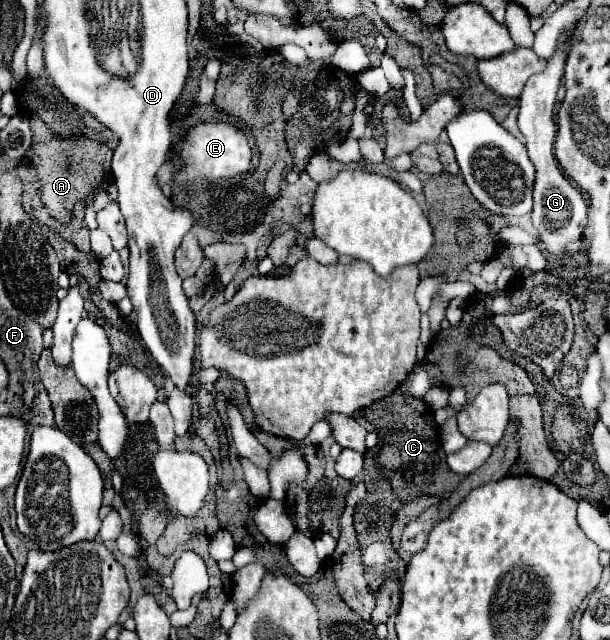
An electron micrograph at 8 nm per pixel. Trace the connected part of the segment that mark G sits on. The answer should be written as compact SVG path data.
M567 41L561 43L559 51L549 59L547 71L531 75L527 81L523 95L519 97L519 129L525 135L525 145L531 163L537 169L535 175L535 189L533 189L533 211L531 211L531 221L533 227L539 233L539 239L545 247L545 251L555 259L561 261L567 257L567 251L563 251L569 243L581 239L585 219L587 219L587 203L583 201L583 195L579 189L575 189L569 179L563 175L555 153L553 153L553 141L555 141L555 123L553 123L553 107L555 107L555 97L559 89L559 79L563 75L563 65L565 65L565 47Z

